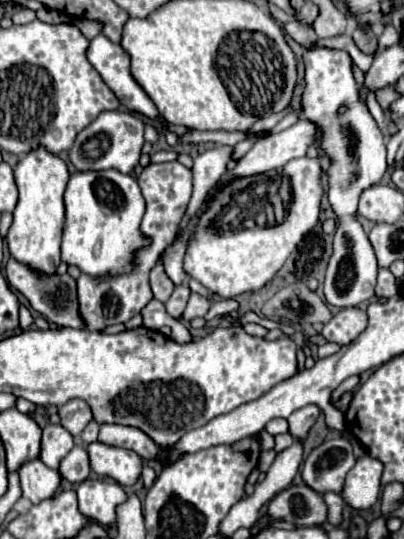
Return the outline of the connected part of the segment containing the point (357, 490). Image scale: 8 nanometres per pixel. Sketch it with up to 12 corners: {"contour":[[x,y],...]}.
{"contour":[[364,454],[346,476],[342,498],[370,508],[380,496],[382,462]]}

